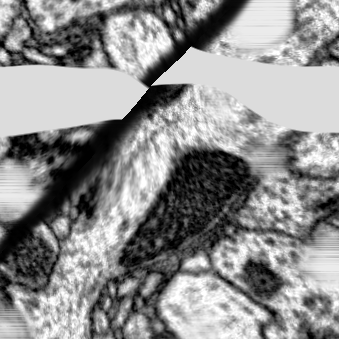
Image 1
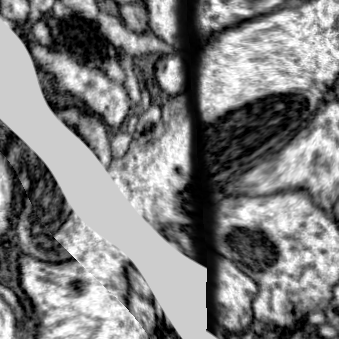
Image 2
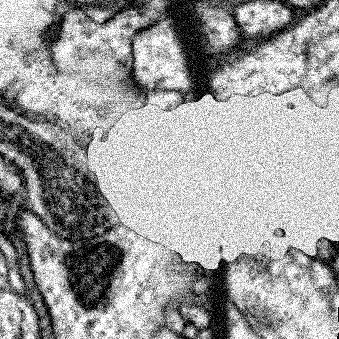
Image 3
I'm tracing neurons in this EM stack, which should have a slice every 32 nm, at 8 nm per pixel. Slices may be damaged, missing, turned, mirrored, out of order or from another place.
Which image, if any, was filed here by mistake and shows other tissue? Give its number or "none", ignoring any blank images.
none

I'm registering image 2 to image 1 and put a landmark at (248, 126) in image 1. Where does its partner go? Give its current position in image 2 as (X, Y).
(312, 68)

